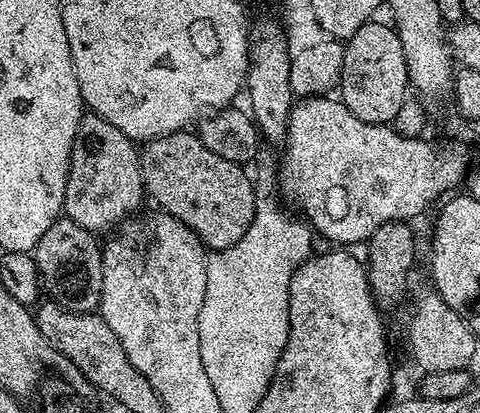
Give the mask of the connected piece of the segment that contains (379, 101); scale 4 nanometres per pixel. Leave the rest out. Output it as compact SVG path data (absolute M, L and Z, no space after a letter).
M372 20L361 24L351 38L346 39L344 50L344 66L337 87L338 97L347 105L349 112L357 116L357 120L368 122L374 126L385 126L394 123L397 112L401 112L404 102L408 101L409 83L407 78L404 49L394 25L387 26L380 20Z

